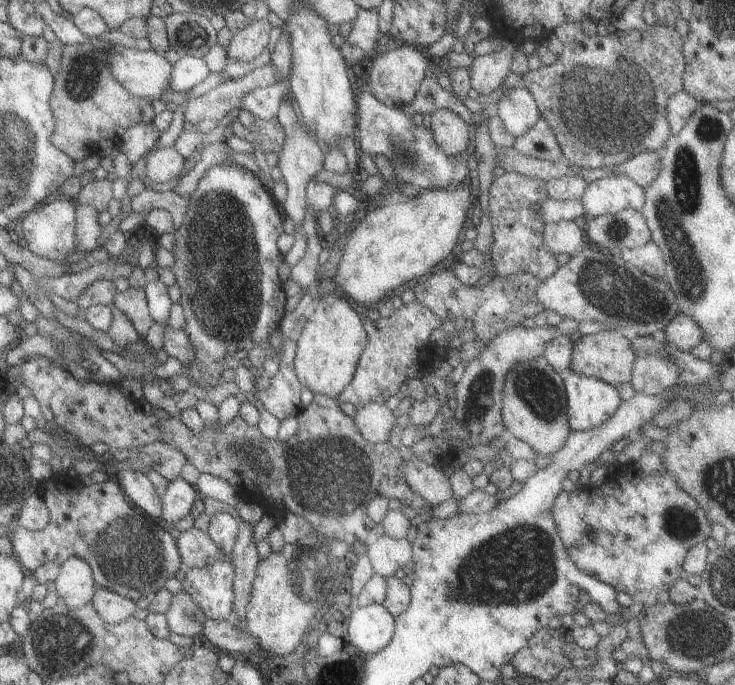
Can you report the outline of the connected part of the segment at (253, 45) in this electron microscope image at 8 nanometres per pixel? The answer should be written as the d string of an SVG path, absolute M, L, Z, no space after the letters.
M266 18L246 24L232 33L226 48L226 60L251 63L267 46L271 24Z

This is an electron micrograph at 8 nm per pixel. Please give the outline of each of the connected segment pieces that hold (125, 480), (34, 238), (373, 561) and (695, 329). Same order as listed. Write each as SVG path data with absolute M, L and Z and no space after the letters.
M129 468L116 472L118 486L126 500L146 516L158 520L161 516L160 496L145 473Z
M67 199L52 200L24 214L19 224L21 224L21 237L25 240L29 252L51 262L65 263L65 256L73 252L73 234L76 225L74 212L73 201Z
M385 533L379 535L373 544L364 547L375 575L391 576L411 558L411 544L405 539L394 539Z
M676 313L662 328L659 335L667 344L672 344L676 349L688 352L697 346L703 339L703 330L697 326L697 322L691 316Z

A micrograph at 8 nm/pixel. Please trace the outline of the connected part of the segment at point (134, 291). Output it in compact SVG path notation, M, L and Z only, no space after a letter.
M128 287L123 291L116 291L112 305L123 312L133 325L140 337L147 334L149 326L154 320L149 316L143 287Z

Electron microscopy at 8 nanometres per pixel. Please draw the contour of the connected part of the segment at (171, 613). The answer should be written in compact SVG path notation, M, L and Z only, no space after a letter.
M175 592L165 611L165 620L170 633L192 637L201 633L206 616L185 592Z

